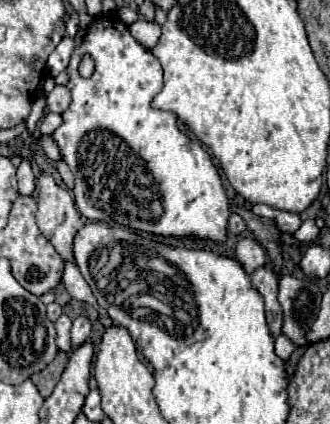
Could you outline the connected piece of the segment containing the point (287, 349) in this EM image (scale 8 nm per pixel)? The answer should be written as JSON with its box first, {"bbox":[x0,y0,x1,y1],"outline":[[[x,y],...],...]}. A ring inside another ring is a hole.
{"bbox":[274,335,294,361],"outline":[[[280,335],[280,337],[276,339],[276,347],[274,347],[274,351],[276,351],[276,355],[278,355],[280,359],[286,361],[286,359],[292,355],[294,345],[290,345],[290,339],[288,339],[286,335]]]}

